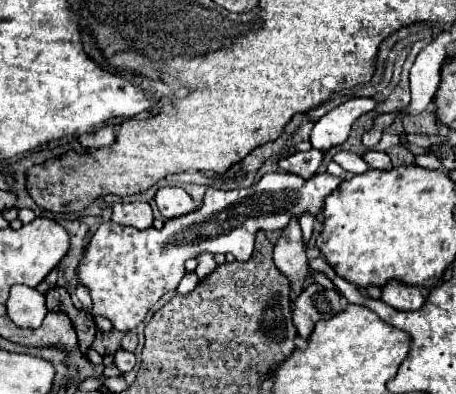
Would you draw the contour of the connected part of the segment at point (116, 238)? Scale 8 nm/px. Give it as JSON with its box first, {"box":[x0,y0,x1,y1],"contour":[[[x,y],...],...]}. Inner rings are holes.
{"box":[77,173,341,333],"contour":[[[267,173],[259,183],[247,189],[207,189],[203,205],[177,219],[169,219],[163,229],[133,229],[113,221],[103,221],[91,243],[87,245],[77,269],[79,281],[91,289],[93,317],[107,317],[115,329],[129,333],[147,315],[147,311],[167,291],[177,289],[185,275],[185,261],[201,251],[233,253],[237,261],[247,261],[253,253],[257,231],[281,231],[289,219],[299,217],[303,211],[317,215],[325,197],[341,183],[341,177],[329,173],[317,173],[311,179],[303,179],[293,173]]]}

